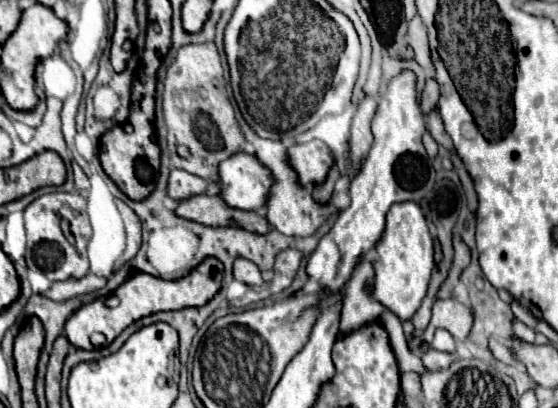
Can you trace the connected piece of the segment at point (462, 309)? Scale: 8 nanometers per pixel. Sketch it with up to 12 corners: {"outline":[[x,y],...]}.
{"outline":[[454,298],[436,300],[420,340],[432,342],[446,328],[456,342],[472,328],[472,310]]}

